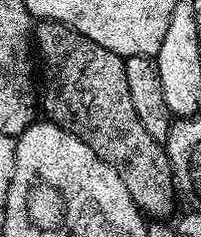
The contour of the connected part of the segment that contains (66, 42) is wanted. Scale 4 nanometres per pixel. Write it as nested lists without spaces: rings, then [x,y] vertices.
[[[40,20],[33,29],[33,41],[37,46],[37,57],[43,60],[43,77],[41,73],[41,109],[46,120],[60,125],[65,131],[77,135],[85,147],[93,147],[93,151],[117,175],[121,175],[121,183],[129,187],[129,195],[133,203],[137,203],[139,212],[151,219],[167,219],[175,209],[177,186],[171,176],[171,160],[167,158],[164,142],[153,139],[149,131],[137,119],[137,111],[133,111],[133,99],[129,96],[129,83],[125,83],[125,60],[118,57],[109,47],[101,47],[101,43],[93,43],[81,31],[71,29],[60,21]]]

